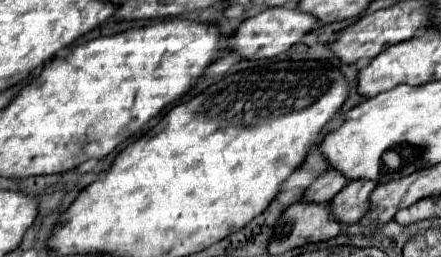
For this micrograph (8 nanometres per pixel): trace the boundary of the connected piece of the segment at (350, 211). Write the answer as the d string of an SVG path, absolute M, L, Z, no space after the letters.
M368 179L350 181L334 199L330 199L328 209L334 213L334 219L338 219L342 225L358 223L370 207L368 197L374 187L376 183Z

